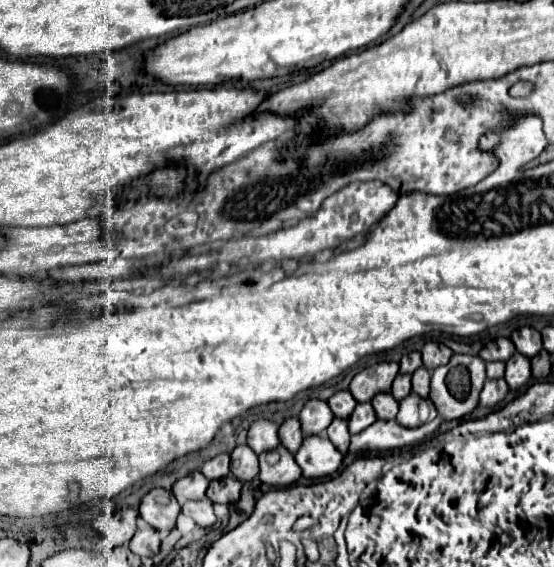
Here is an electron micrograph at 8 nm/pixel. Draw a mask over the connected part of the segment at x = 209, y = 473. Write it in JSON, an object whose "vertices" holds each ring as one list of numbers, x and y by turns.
{"vertices":[[224,453,224,455,216,455,214,459,210,459,208,463,204,463,204,467,200,469,206,479,214,481,214,479,224,479,230,475,230,457]]}

